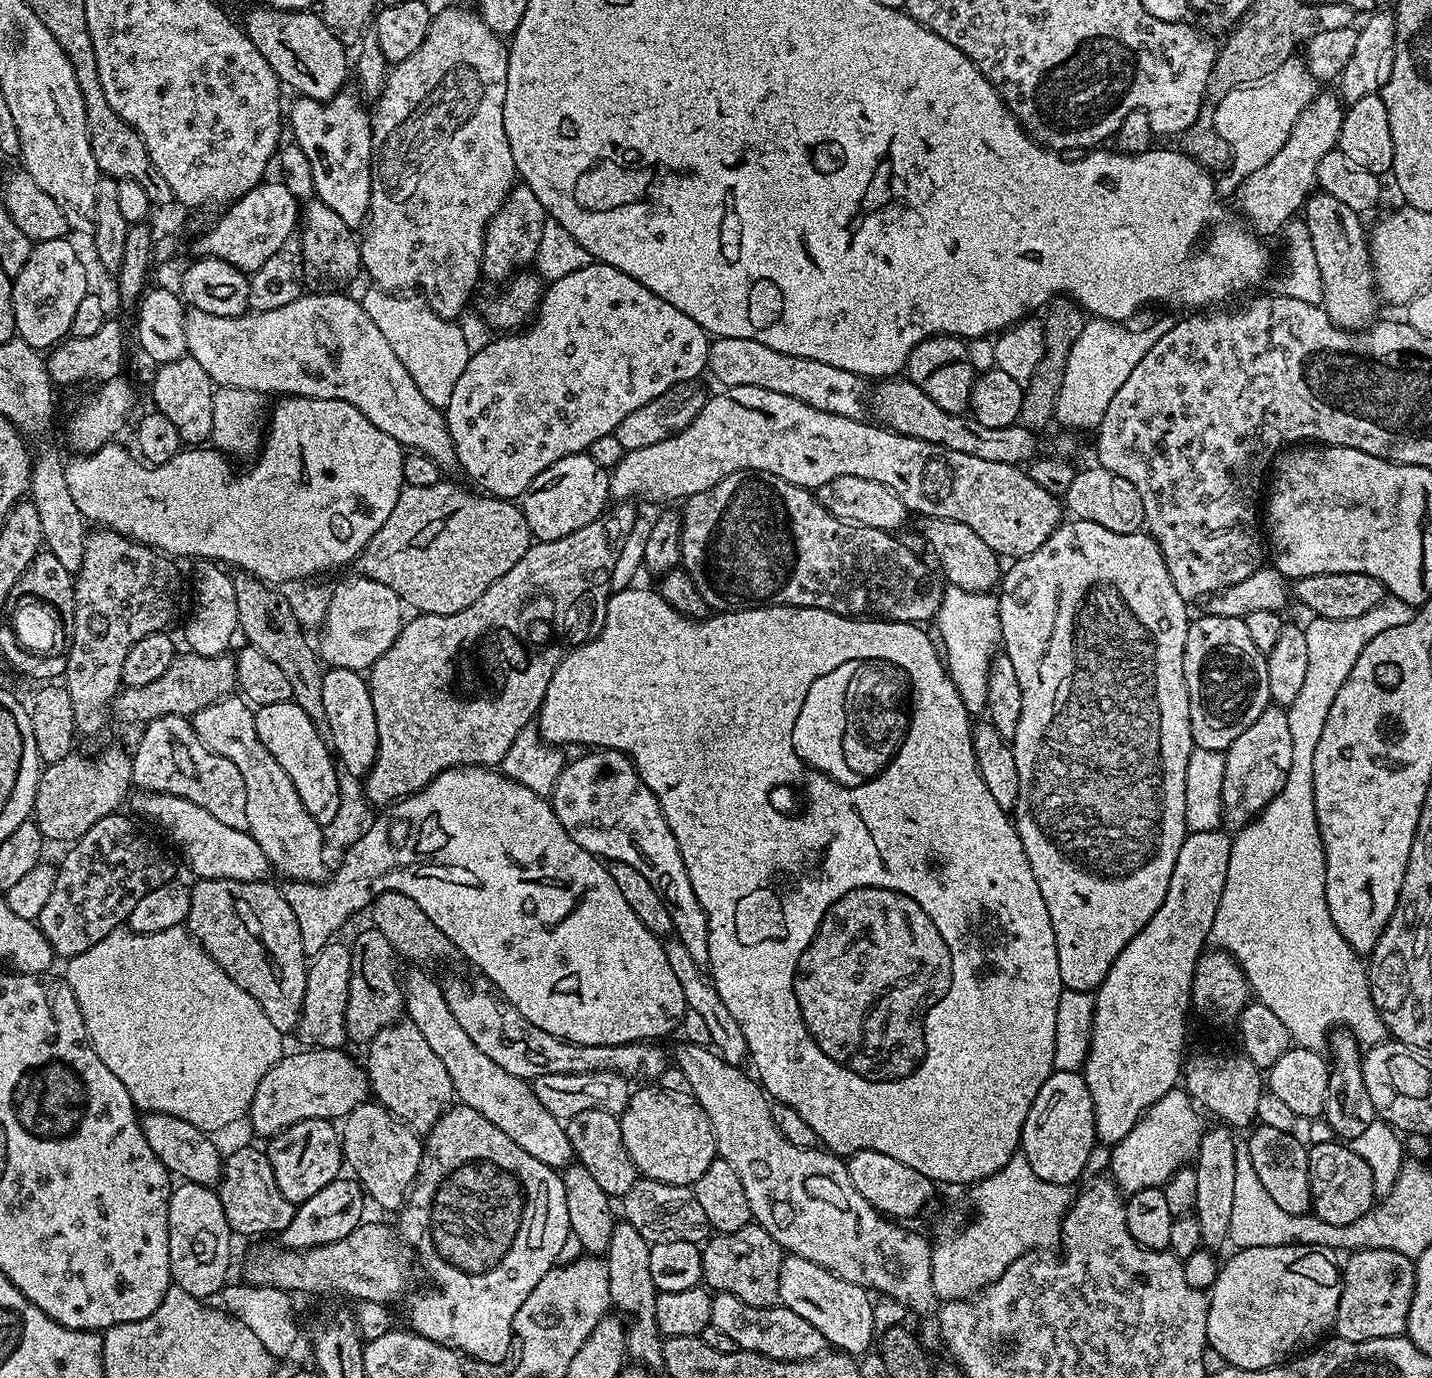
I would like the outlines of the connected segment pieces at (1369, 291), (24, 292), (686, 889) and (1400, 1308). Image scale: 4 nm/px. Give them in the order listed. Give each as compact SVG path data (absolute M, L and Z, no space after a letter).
M1316 190L1304 202L1302 209L1302 223L1308 228L1310 246L1314 246L1314 258L1318 262L1318 274L1322 278L1322 294L1324 299L1322 307L1324 313L1340 328L1359 330L1368 327L1377 319L1376 304L1378 293L1376 290L1376 269L1372 267L1372 253L1370 240L1366 235L1366 228L1360 225L1361 213L1350 210L1330 194Z
M65 238L35 245L30 258L26 258L26 266L22 266L22 270L18 270L18 274L12 282L16 335L38 350L55 348L71 333L74 314L78 311L82 298L86 298L90 294L88 272L84 269L84 264L80 261L80 256L70 241L71 239Z
M613 748L588 750L577 760L565 763L558 782L552 787L550 803L558 822L590 854L609 861L634 866L662 898L664 908L670 910L675 939L701 966L707 965L710 954L708 916L702 910L686 874L686 862L678 850L678 842L658 806L658 798L642 782L631 758Z
M1378 1248L1353 1251L1347 1258L1348 1265L1343 1265L1342 1268L1340 1301L1334 1325L1335 1335L1350 1342L1401 1335L1408 1327L1410 1302L1414 1298L1414 1260L1392 1249Z

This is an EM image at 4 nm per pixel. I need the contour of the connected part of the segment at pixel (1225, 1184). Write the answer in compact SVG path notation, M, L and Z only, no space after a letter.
M1228 1126L1219 1127L1209 1127L1203 1133L1194 1157L1194 1169L1197 1174L1194 1215L1198 1218L1198 1227L1202 1230L1200 1243L1209 1250L1220 1250L1223 1244L1229 1243L1230 1218L1234 1214L1234 1174L1238 1171L1233 1129Z

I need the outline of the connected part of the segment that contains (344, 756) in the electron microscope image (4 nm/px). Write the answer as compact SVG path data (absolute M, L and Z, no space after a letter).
M328 668L322 678L322 707L326 710L326 722L330 722L332 731L330 744L343 771L345 773L348 771L350 775L357 776L357 778L363 777L372 768L372 763L378 754L378 718L374 718L374 702L368 689L367 679L354 670Z

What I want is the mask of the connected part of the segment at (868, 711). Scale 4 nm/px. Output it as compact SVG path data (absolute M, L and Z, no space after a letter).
M847 660L834 670L830 670L830 674L822 674L822 678L815 680L810 686L810 690L806 690L806 702L802 702L802 710L798 710L798 722L794 722L792 745L809 769L818 771L823 776L828 776L831 780L837 780L838 783L845 784L847 788L853 788L859 784L865 784L873 776L879 776L884 771L889 759L896 755L896 751L900 748L900 743L904 741L904 736L908 732L909 719L910 681L899 663L890 660Z

